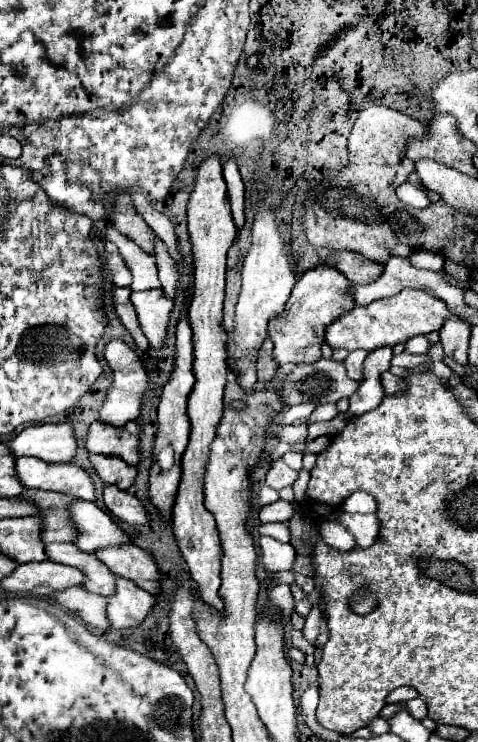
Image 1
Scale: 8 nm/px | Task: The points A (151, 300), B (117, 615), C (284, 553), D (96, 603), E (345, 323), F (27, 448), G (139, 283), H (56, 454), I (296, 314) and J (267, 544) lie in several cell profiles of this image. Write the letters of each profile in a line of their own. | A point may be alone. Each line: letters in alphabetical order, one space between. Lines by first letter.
A
B
C J
D
E
F H
G
I

